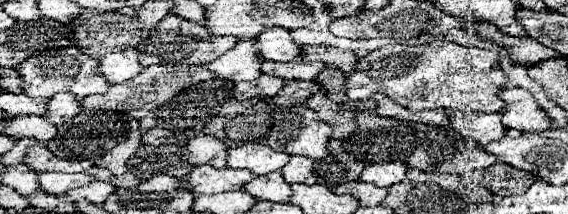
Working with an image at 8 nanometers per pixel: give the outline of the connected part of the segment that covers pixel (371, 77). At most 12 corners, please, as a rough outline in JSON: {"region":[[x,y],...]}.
{"region":[[385,45],[345,77],[351,101],[495,113],[497,53]]}

